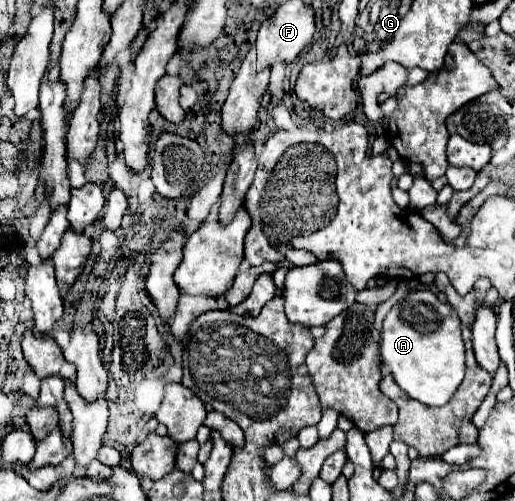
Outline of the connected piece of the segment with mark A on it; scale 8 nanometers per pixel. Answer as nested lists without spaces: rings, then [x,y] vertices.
[[[412,290],[404,300],[392,306],[384,318],[380,352],[398,386],[410,398],[426,406],[446,404],[464,378],[466,366],[460,318],[456,310],[440,302],[432,290]]]

